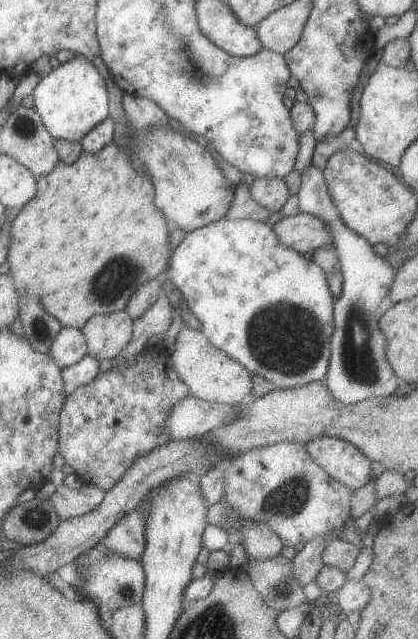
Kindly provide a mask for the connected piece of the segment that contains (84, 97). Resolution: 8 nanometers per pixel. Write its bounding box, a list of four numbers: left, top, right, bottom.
[33,55,115,154]

